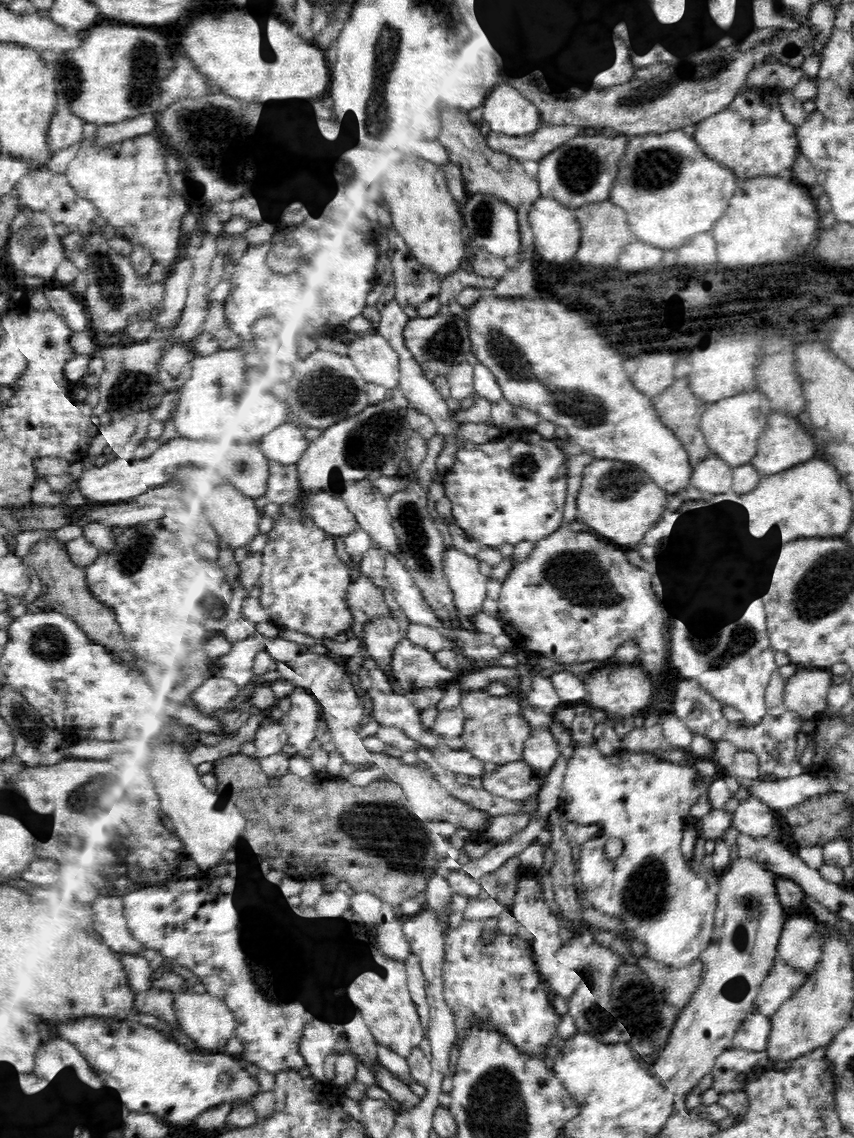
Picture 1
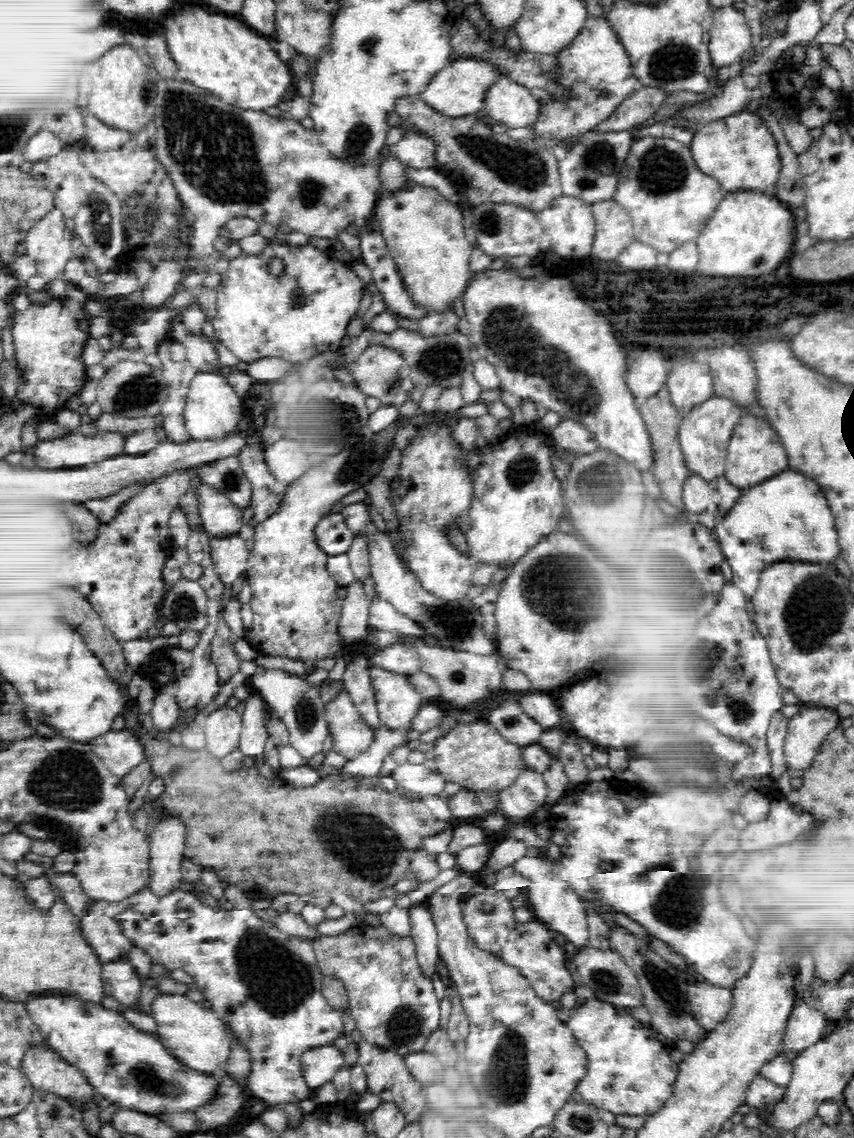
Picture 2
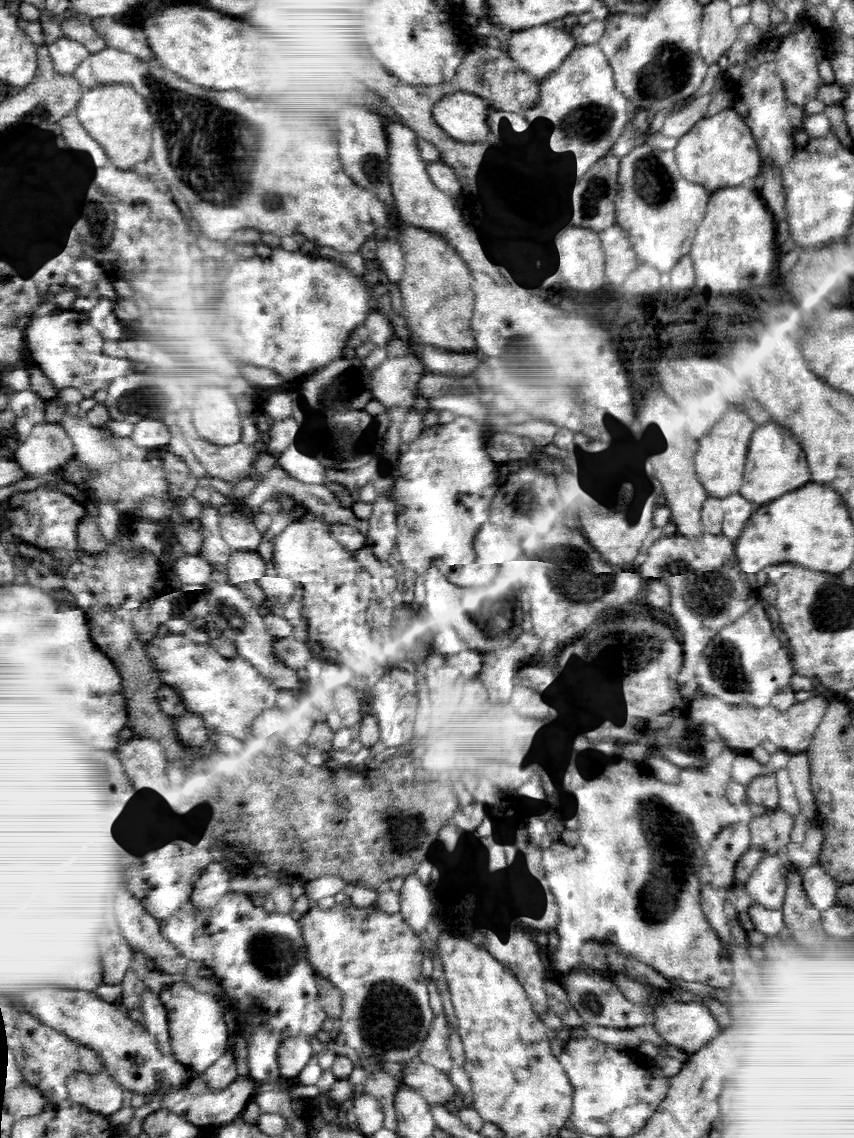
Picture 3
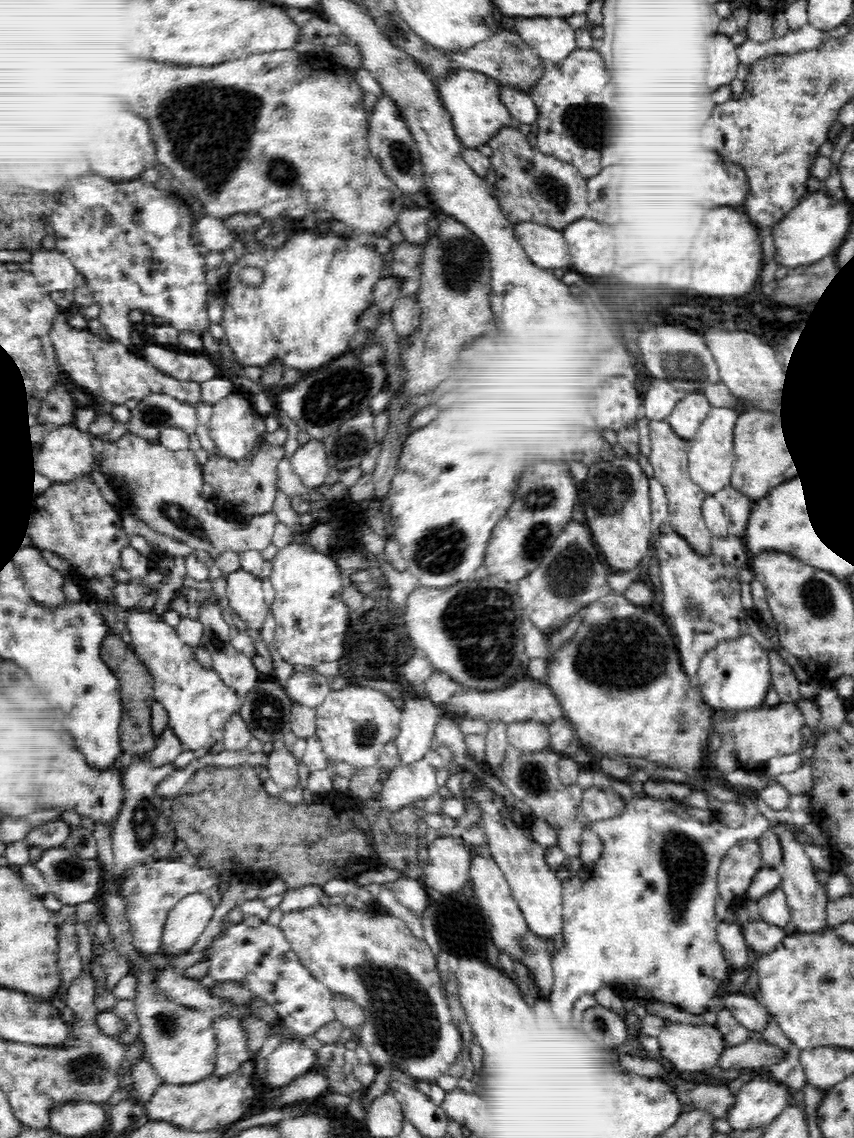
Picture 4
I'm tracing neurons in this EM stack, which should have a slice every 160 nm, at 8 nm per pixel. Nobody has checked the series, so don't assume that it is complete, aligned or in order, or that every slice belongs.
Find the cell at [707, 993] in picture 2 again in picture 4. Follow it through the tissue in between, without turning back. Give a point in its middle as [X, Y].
[698, 1048]

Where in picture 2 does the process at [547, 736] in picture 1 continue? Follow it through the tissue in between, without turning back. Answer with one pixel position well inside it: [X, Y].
[521, 798]

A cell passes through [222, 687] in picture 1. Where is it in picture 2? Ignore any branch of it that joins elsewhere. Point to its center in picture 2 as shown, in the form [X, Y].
[165, 712]

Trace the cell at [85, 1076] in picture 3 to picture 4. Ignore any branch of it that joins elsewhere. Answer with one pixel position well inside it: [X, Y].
[77, 1120]

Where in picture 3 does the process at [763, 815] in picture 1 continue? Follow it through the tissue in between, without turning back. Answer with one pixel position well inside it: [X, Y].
[770, 883]

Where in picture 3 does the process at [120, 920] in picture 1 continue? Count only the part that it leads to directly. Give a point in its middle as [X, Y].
[117, 956]

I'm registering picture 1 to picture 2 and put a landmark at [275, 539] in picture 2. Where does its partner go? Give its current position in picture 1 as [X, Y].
[285, 519]

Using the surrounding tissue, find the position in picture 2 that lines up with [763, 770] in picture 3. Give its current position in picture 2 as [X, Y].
[761, 784]

